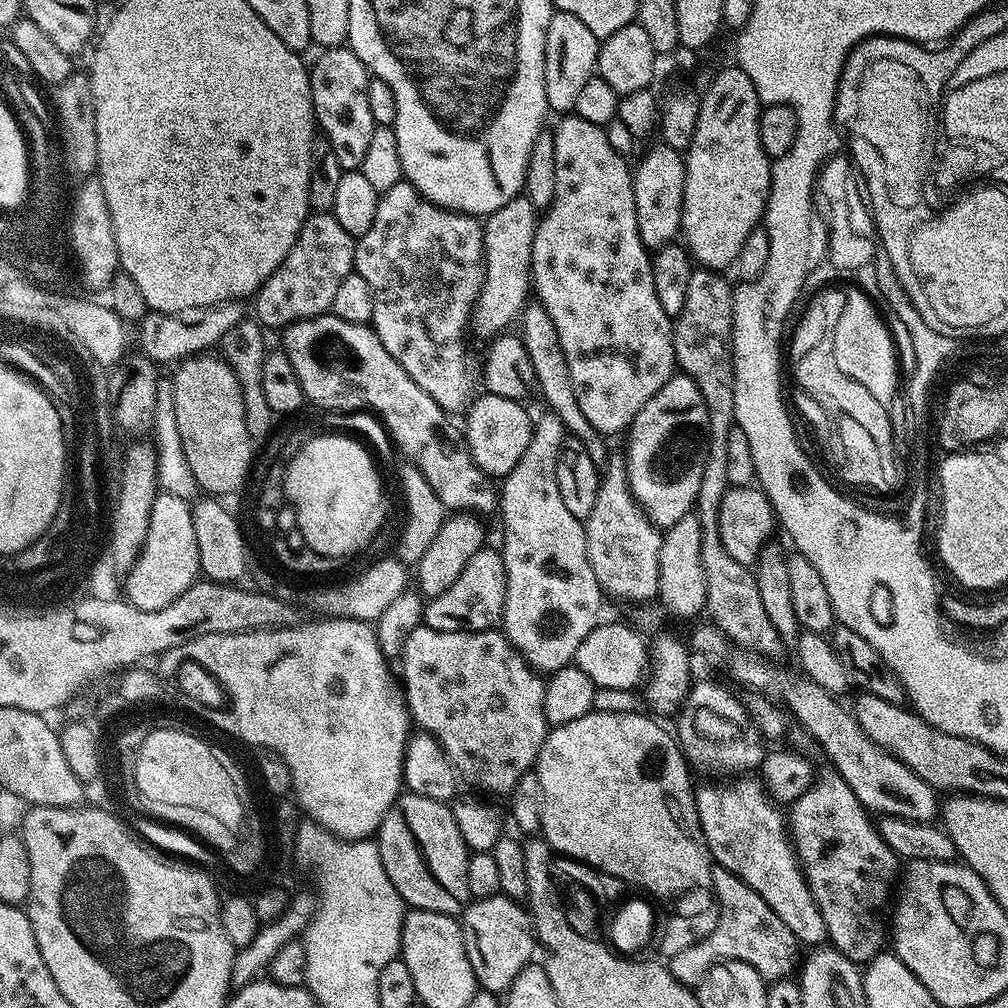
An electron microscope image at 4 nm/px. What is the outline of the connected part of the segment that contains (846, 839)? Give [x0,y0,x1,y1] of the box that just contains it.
[786,774,900,966]

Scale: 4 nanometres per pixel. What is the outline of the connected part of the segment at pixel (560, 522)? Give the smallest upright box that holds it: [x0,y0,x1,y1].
[498,410,605,674]

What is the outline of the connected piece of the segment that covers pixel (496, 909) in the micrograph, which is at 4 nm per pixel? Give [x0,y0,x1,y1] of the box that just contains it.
[462,894,538,993]

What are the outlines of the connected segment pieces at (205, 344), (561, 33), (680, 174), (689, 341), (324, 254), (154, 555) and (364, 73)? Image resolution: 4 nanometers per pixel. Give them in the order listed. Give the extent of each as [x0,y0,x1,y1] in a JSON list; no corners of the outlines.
[[138,301,246,364],[544,11,601,114],[632,142,686,250],[672,267,771,657],[255,212,356,330],[126,491,201,610],[308,46,378,170]]

